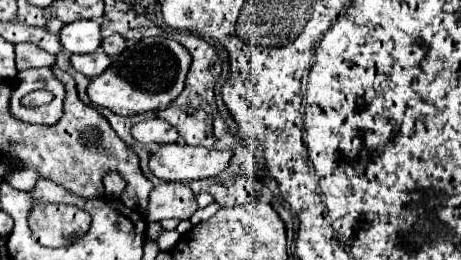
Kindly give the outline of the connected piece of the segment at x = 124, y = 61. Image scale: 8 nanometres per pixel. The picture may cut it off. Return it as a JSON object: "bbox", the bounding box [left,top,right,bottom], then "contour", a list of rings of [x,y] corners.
{"bbox":[88,37,190,115],"contour":[[[148,37],[128,47],[102,75],[88,85],[94,105],[102,105],[118,115],[138,115],[154,109],[166,109],[184,89],[190,67],[190,53],[176,41],[166,37]]]}

